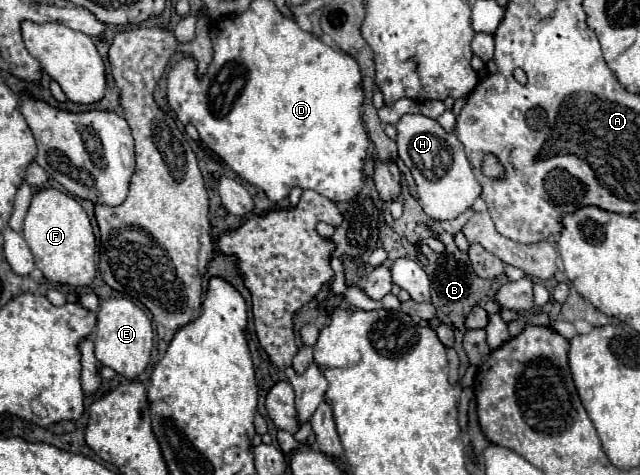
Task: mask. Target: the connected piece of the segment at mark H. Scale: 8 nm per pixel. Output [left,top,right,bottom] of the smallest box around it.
[397,114,481,220]

